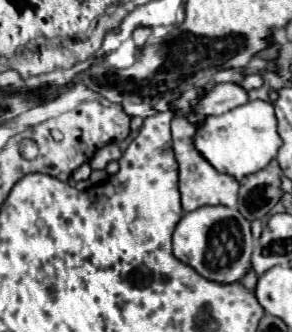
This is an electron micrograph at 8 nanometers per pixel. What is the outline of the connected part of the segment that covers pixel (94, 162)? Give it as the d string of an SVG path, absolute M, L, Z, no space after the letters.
M109 143L109 145L101 147L101 149L91 157L89 165L91 165L91 169L105 169L111 161L119 161L121 155L123 155L123 149L121 149L119 145L115 145L115 143Z

